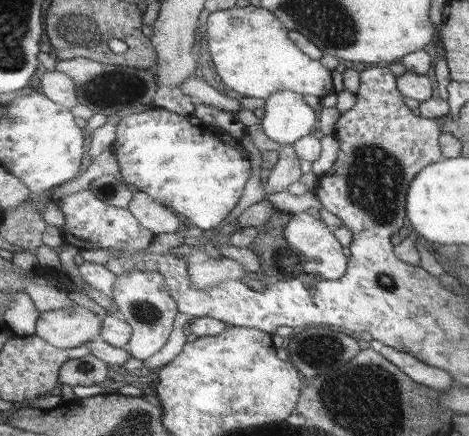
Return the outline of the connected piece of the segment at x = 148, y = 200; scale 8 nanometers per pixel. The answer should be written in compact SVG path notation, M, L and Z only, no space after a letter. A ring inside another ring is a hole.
M135 192L133 200L128 204L128 210L156 235L173 233L185 225L173 210L157 202L146 192Z

